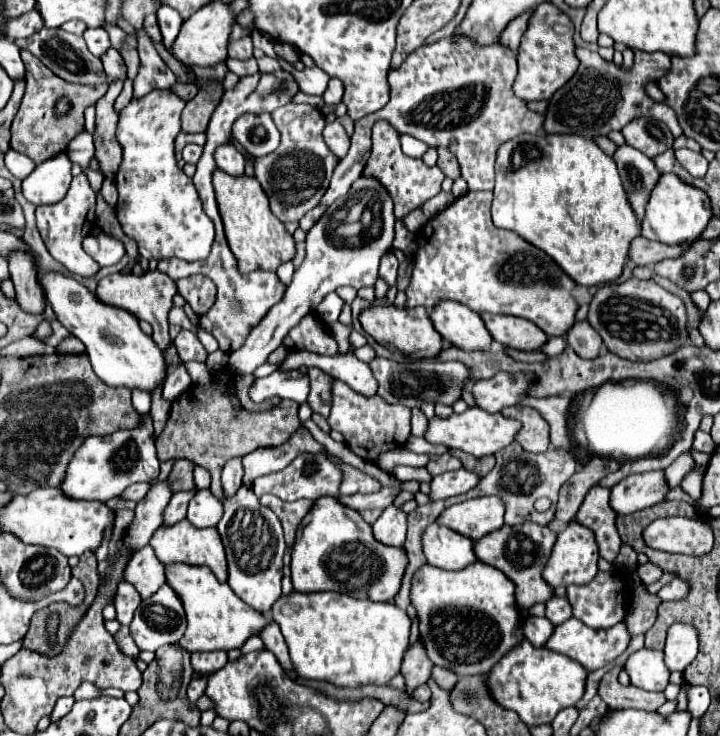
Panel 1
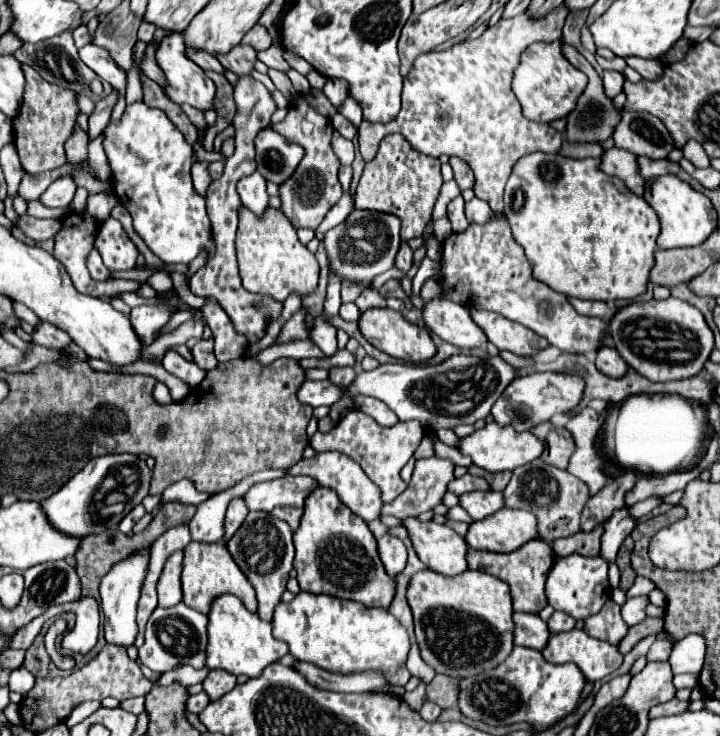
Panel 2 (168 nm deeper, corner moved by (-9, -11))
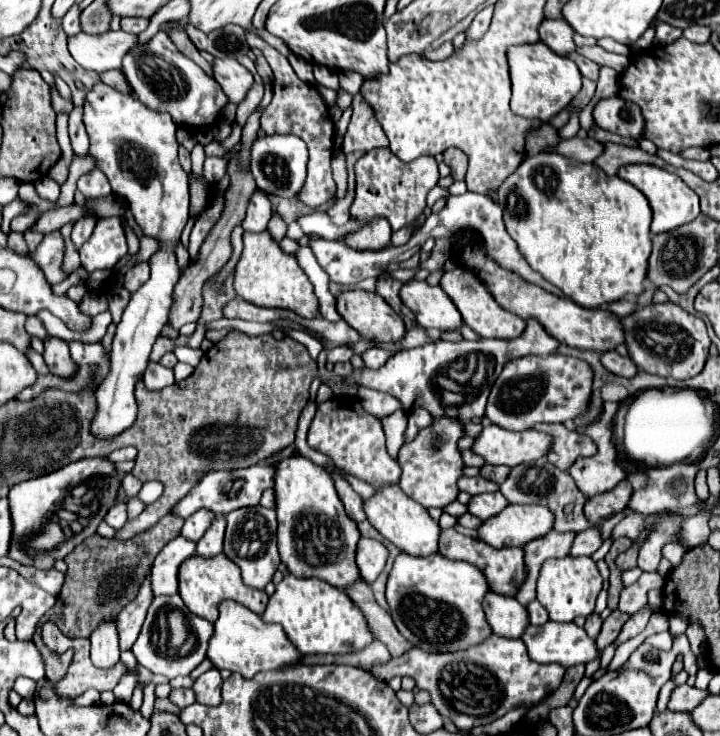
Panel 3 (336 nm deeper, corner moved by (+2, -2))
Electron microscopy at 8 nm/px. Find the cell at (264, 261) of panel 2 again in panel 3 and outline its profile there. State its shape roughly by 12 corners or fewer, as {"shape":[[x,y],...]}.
{"shape":[[268,230],[244,232],[234,290],[318,316],[312,282]]}

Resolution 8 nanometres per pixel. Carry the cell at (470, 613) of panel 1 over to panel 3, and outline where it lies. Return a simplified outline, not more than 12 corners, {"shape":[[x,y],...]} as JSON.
{"shape":[[402,552],[386,582],[400,634],[436,654],[492,634],[480,570]]}

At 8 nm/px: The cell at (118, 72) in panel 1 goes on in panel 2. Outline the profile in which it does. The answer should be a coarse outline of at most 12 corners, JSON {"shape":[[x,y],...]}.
{"shape":[[117,95],[95,103],[89,117],[89,141],[101,135],[109,123]]}

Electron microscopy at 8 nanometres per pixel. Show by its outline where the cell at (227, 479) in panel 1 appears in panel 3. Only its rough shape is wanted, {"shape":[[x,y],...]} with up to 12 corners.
{"shape":[[216,516],[200,538],[196,554],[210,558],[222,552],[226,518]]}

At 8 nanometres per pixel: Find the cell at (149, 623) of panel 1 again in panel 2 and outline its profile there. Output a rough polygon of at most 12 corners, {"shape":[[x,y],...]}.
{"shape":[[157,607],[139,661],[155,673],[205,667],[207,617]]}

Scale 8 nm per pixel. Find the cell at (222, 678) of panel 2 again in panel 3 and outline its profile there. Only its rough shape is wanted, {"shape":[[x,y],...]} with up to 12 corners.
{"shape":[[216,668],[204,672],[192,686],[196,702],[220,702],[222,676]]}

